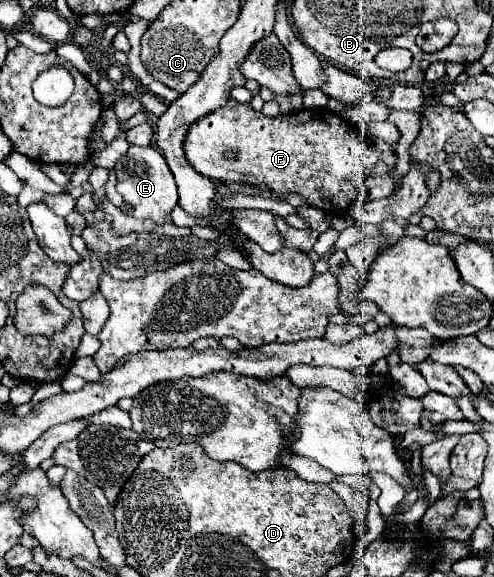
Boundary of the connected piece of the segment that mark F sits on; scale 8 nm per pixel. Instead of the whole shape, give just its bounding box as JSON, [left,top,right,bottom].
[185,100,397,214]

